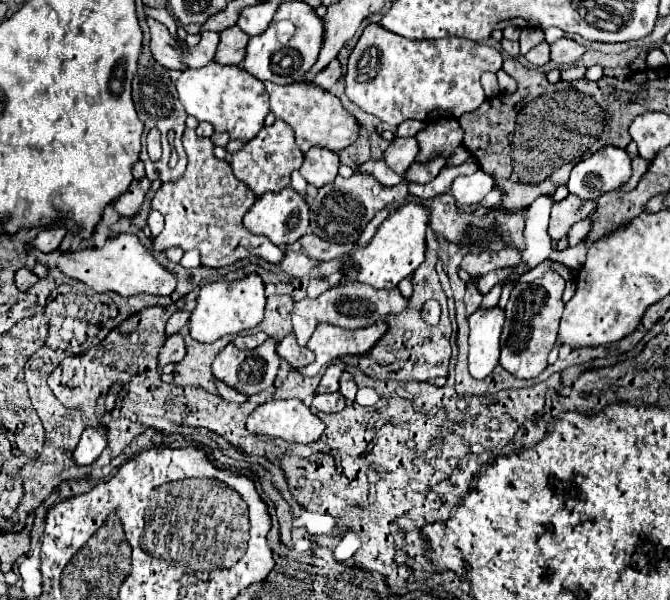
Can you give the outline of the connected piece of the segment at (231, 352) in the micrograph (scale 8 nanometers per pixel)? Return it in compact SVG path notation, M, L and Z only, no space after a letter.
M267 338L259 348L253 348L253 350L237 350L233 344L227 344L215 356L211 372L213 372L215 378L223 380L227 386L235 388L237 392L241 392L245 396L269 390L273 386L273 382L275 382L275 376L277 376L279 364L281 364L279 354L275 352L275 344L277 344L275 338Z

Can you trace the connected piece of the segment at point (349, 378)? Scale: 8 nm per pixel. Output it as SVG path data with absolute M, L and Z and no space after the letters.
M345 372L343 376L341 376L341 394L345 396L345 400L347 400L347 404L351 404L353 400L355 400L355 394L357 394L357 382L353 380L353 374L351 372Z

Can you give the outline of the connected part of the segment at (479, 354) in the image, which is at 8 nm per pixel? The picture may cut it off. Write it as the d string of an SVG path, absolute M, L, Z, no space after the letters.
M499 306L479 308L469 316L469 372L473 378L485 378L499 364L499 332L505 324L505 310Z

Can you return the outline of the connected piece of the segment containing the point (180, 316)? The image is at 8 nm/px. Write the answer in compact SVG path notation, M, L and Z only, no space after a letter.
M177 310L177 312L169 318L169 322L167 322L167 326L165 326L167 336L171 336L171 334L175 334L175 332L181 332L181 330L189 324L189 318L191 318L191 312Z

